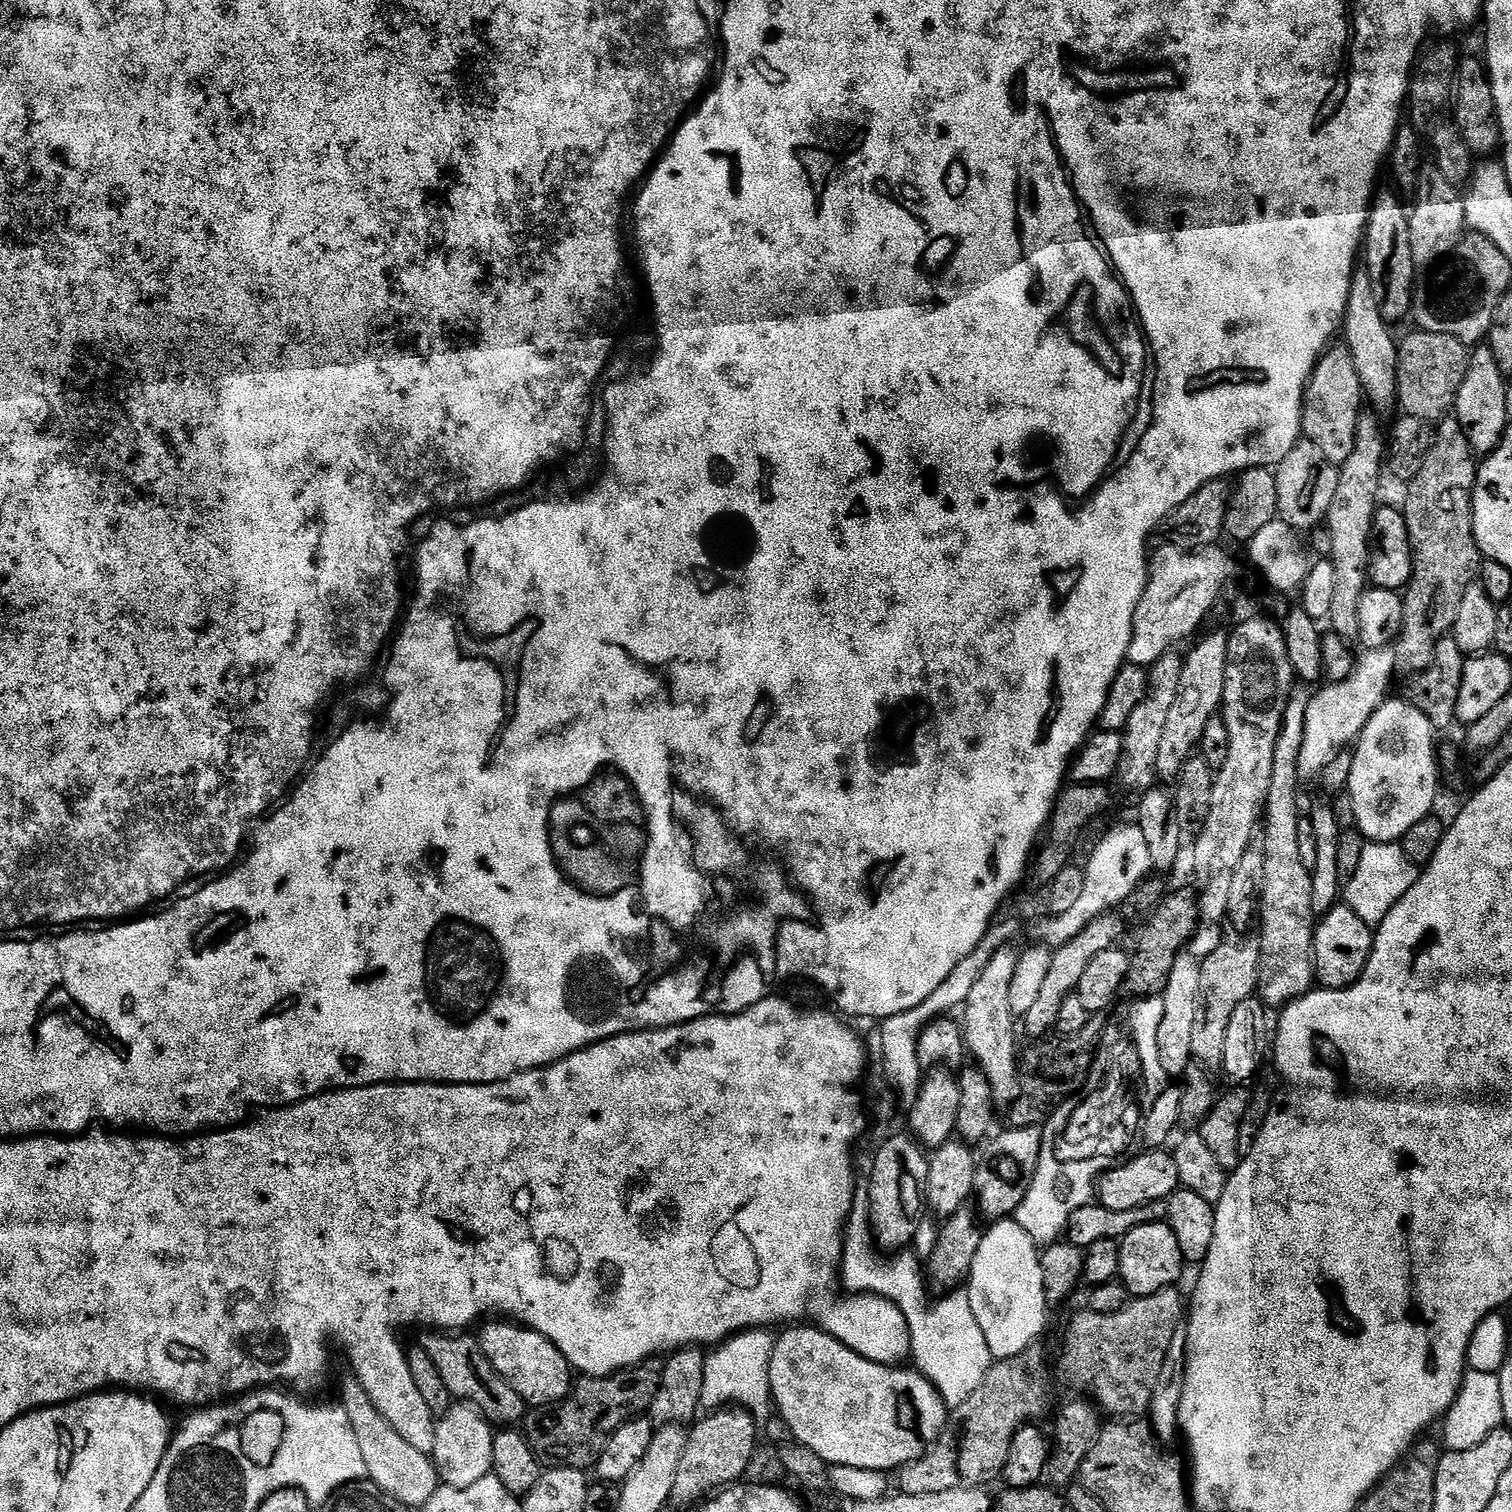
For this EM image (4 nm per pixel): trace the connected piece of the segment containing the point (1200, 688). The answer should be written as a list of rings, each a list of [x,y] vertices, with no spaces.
[[[1212,632],[1201,644],[1196,644],[1188,652],[1180,677],[1176,680],[1176,692],[1171,693],[1170,710],[1166,714],[1166,727],[1162,742],[1158,742],[1158,762],[1155,775],[1164,780],[1175,781],[1187,760],[1199,749],[1204,736],[1206,722],[1221,711],[1226,686],[1226,662],[1228,661],[1229,633]]]

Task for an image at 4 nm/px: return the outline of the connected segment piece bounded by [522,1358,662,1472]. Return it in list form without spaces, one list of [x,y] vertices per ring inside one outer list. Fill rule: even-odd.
[[[653,1358],[637,1367],[603,1378],[584,1378],[573,1387],[572,1395],[555,1410],[532,1410],[522,1421],[522,1431],[530,1450],[545,1469],[591,1469],[606,1450],[606,1442],[622,1425],[643,1417],[660,1392],[662,1364]]]

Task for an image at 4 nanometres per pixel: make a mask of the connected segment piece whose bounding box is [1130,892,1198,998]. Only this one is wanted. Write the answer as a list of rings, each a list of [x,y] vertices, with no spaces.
[[[1176,892],[1165,895],[1160,901],[1154,914],[1144,924],[1144,933],[1137,942],[1136,956],[1131,957],[1130,964],[1134,969],[1134,980],[1136,976],[1137,997],[1148,998],[1153,994],[1163,993],[1168,979],[1172,973],[1172,967],[1177,956],[1189,947],[1188,939],[1196,928],[1198,921],[1198,900],[1195,895],[1188,892]]]

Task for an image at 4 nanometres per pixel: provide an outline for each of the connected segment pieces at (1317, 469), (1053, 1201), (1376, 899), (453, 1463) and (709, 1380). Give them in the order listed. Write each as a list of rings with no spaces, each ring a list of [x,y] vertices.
[[[1300,439],[1274,468],[1276,474],[1276,511],[1279,519],[1297,530],[1316,528],[1325,523],[1330,502],[1334,500],[1334,490],[1338,486],[1340,473],[1314,446],[1314,442]]]
[[[1068,1160],[1068,1164],[1072,1164],[1072,1168],[1064,1168],[1064,1164],[1059,1164],[1056,1165],[1056,1172],[1048,1172],[1048,1176],[1060,1176],[1060,1180],[1032,1180],[1026,1198],[1022,1198],[1022,1206],[1018,1206],[1014,1214],[1022,1230],[1026,1230],[1026,1234],[1030,1234],[1037,1245],[1055,1244],[1067,1233],[1068,1214],[1089,1203],[1094,1181],[1104,1173],[1104,1164],[1092,1164],[1092,1168],[1084,1168],[1084,1164],[1076,1168],[1076,1160]]]
[[[1365,843],[1362,859],[1358,861],[1358,870],[1354,870],[1354,878],[1346,881],[1342,892],[1343,903],[1348,905],[1362,922],[1378,926],[1390,914],[1390,910],[1414,886],[1418,875],[1417,865],[1404,853],[1399,843],[1378,844]]]
[[[463,1402],[453,1403],[452,1409],[439,1417],[437,1424],[440,1425],[437,1428],[435,1425],[430,1455],[436,1465],[436,1473],[447,1487],[474,1486],[474,1482],[491,1473],[494,1428],[478,1409]]]
[[[764,1330],[742,1332],[723,1341],[719,1347],[707,1353],[701,1409],[720,1410],[725,1406],[739,1406],[757,1418],[763,1418],[768,1408],[770,1412],[773,1399],[768,1377],[768,1358],[772,1355],[773,1341],[770,1336],[768,1340],[768,1334]]]

